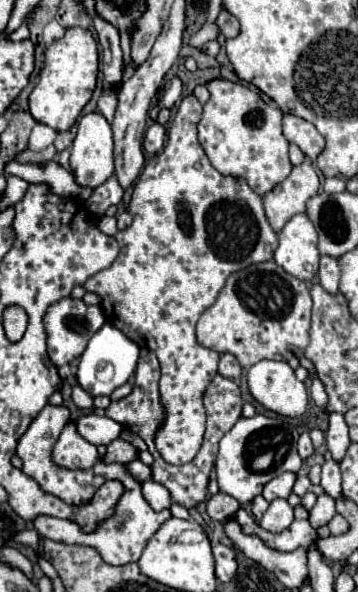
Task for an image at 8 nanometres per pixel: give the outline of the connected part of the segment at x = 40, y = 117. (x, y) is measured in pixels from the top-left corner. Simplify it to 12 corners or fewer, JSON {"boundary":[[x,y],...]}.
{"boundary":[[82,27],[46,49],[30,113],[68,131],[96,89],[98,49]]}

